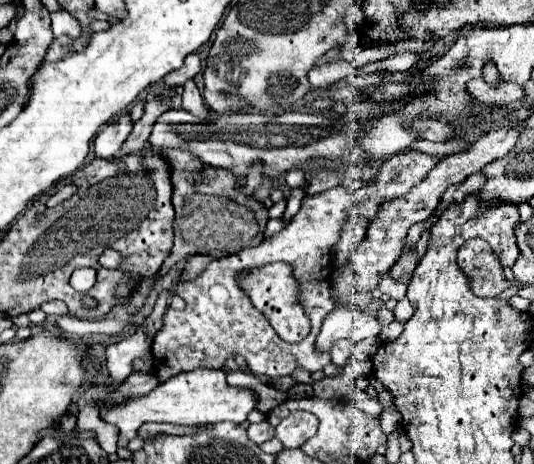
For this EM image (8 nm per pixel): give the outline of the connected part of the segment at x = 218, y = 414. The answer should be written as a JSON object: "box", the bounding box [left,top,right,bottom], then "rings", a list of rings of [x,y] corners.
{"box":[96,369,256,439],"rings":[[[196,369],[176,375],[160,385],[156,385],[150,393],[140,397],[124,397],[114,401],[112,397],[96,401],[100,409],[100,419],[114,425],[118,429],[118,437],[134,439],[144,423],[172,423],[172,425],[200,425],[200,423],[244,423],[248,413],[256,407],[254,391],[230,387],[226,383],[224,369]]]}

